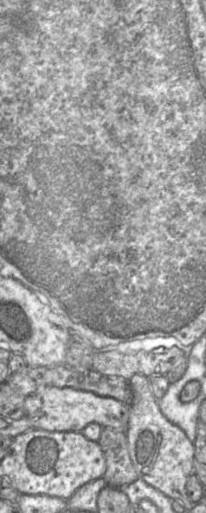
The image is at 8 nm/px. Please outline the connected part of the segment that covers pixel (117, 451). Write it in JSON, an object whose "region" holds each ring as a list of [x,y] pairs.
{"region":[[[103,428],[98,444],[105,457],[106,471],[103,479],[108,485],[122,488],[139,479],[129,455],[127,437],[124,432]]]}

